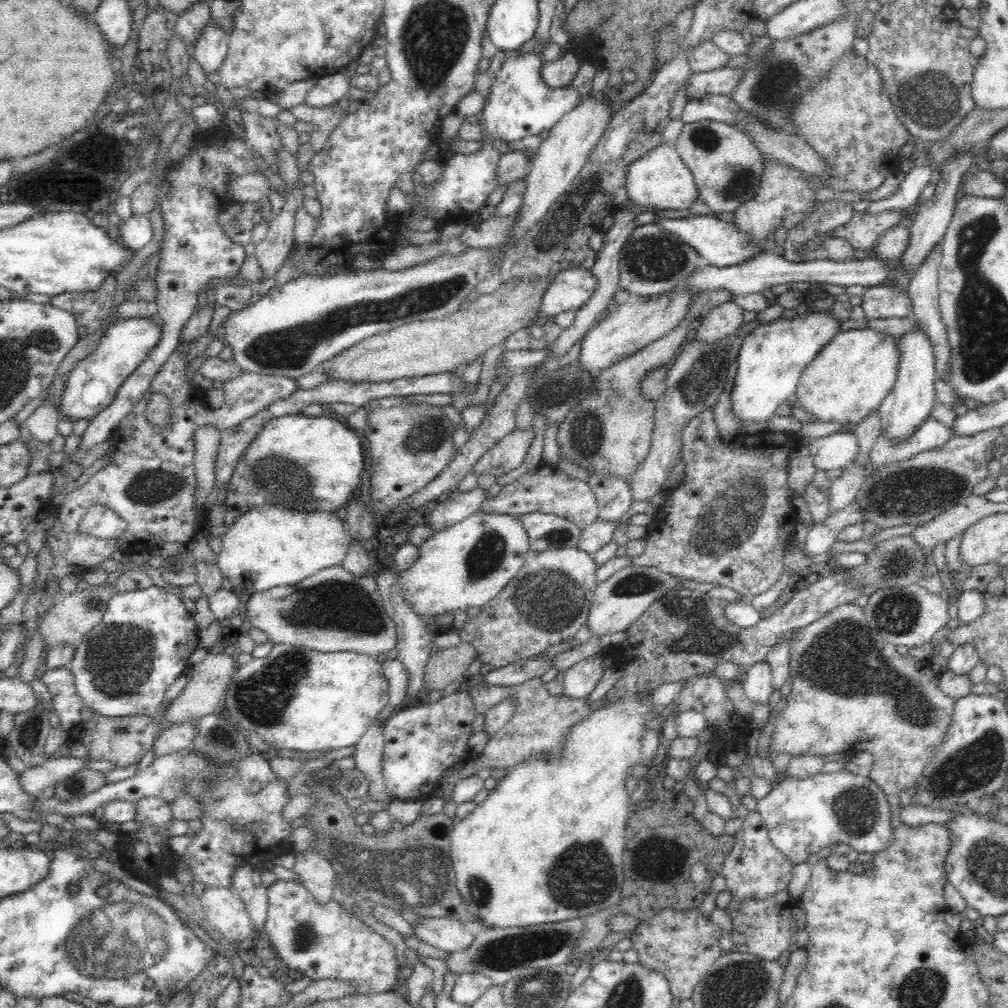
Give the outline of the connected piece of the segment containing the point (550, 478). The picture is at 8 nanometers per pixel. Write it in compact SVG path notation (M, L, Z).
M544 462L508 484L508 486L502 487L500 493L496 494L494 498L483 502L478 512L483 514L496 512L507 516L542 512L543 514L552 514L572 521L574 525L578 525L582 530L598 519L599 516L597 501L588 482L572 480L560 469L554 470Z

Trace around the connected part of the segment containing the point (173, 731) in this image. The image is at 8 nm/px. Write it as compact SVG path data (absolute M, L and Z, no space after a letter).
M196 721L169 726L153 742L152 758L166 756L188 749L196 734Z

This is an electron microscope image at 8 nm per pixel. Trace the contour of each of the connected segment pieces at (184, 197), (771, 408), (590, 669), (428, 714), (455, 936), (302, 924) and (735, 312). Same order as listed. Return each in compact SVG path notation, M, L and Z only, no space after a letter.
M224 126L215 127L206 133L199 131L194 136L192 142L192 152L180 160L170 161L162 170L161 180L166 179L163 185L166 185L166 193L161 200L161 217L164 221L164 236L159 252L159 262L157 265L155 281L157 282L158 296L157 304L159 308L159 317L163 321L161 326L161 337L155 346L155 349L143 360L142 364L122 382L114 400L100 410L94 418L89 420L89 426L84 434L78 437L79 449L70 456L70 463L73 465L81 465L82 460L96 445L104 443L112 434L112 430L120 425L122 418L128 414L135 404L140 400L144 392L150 388L150 382L154 380L154 376L164 366L168 357L174 352L174 348L178 345L181 338L181 330L185 327L187 320L193 315L198 300L198 292L200 288L210 280L210 278L227 278L234 276L238 272L238 268L242 266L242 262L246 258L244 253L244 245L235 243L218 221L218 216L224 213L234 204L231 200L231 192L228 188L228 181L232 177L239 177L243 174L252 174L260 171L261 167L257 164L260 159L255 156L255 150L247 142L246 138L235 137L233 133L224 129Z
M812 311L807 315L802 312L793 319L759 324L747 334L738 348L736 376L729 391L731 413L735 420L742 425L767 422L780 404L792 399L802 370L832 340L838 324L824 311Z
M594 655L577 662L563 673L562 694L572 699L587 697L598 684L602 670L600 658Z
M466 687L452 694L425 701L420 706L394 712L385 720L382 730L382 766L386 786L404 786L404 780L416 788L424 784L437 784L438 776L442 776L442 772L470 756L466 742L473 734L471 723L475 716L473 700Z
M420 917L418 924L412 925L414 937L450 954L468 947L475 938L475 932L468 932L458 920L444 917Z
M276 879L267 886L266 899L265 930L278 950L277 957L288 969L298 971L312 981L337 979L350 982L364 995L394 990L401 966L394 946L348 912L348 905L338 906L332 899L326 906L319 906L307 887L283 879Z
M733 300L719 304L695 324L691 340L713 343L736 333L743 324L743 311Z

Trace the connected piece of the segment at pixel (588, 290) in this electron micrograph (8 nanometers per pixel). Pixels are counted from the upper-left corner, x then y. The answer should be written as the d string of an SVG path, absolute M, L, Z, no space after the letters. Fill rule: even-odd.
M590 269L560 271L542 292L538 312L552 317L564 310L578 310L596 288L596 277Z

